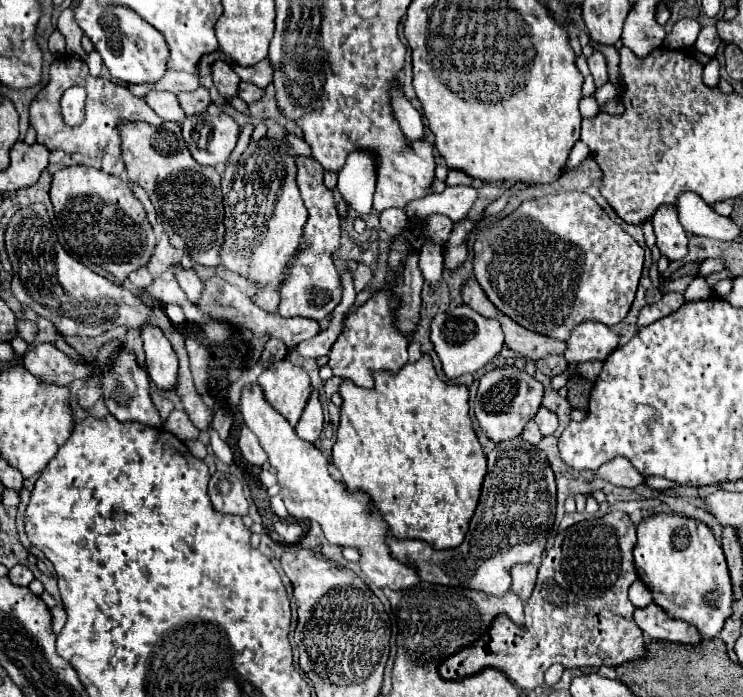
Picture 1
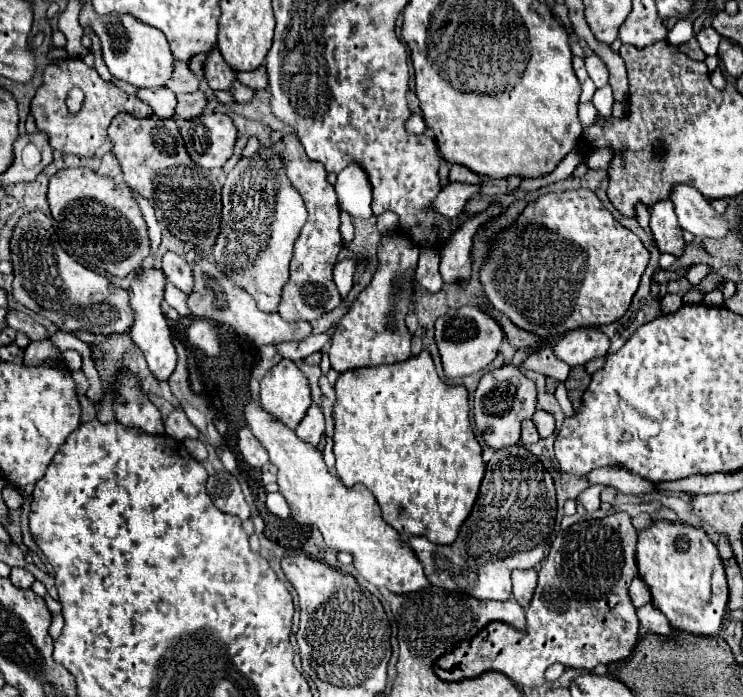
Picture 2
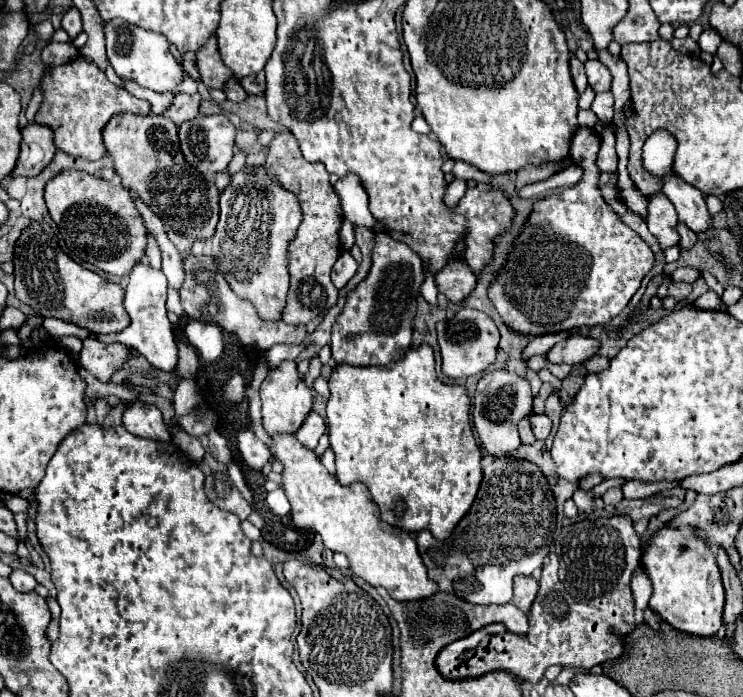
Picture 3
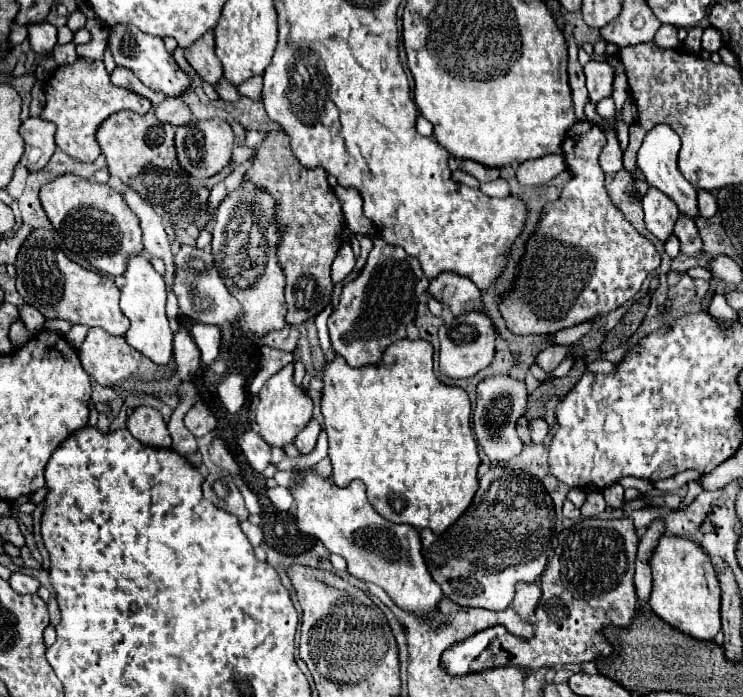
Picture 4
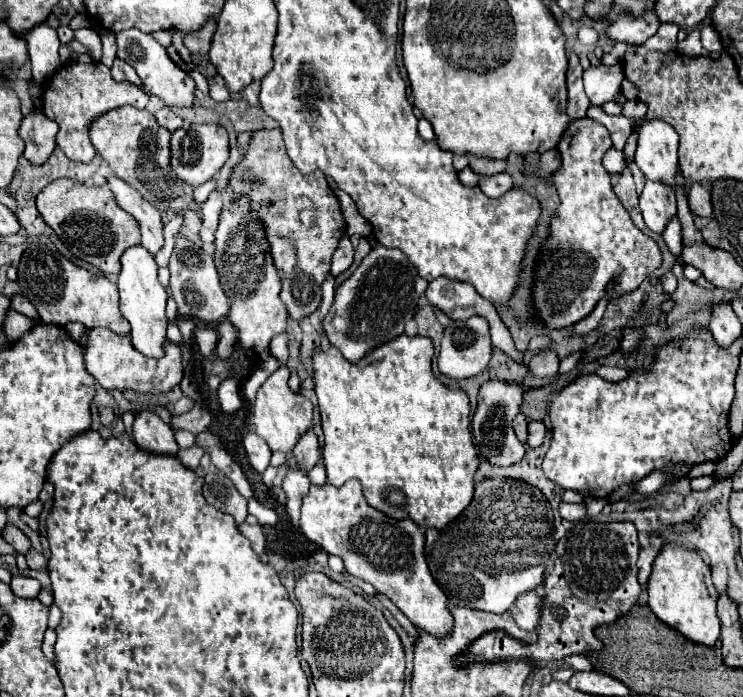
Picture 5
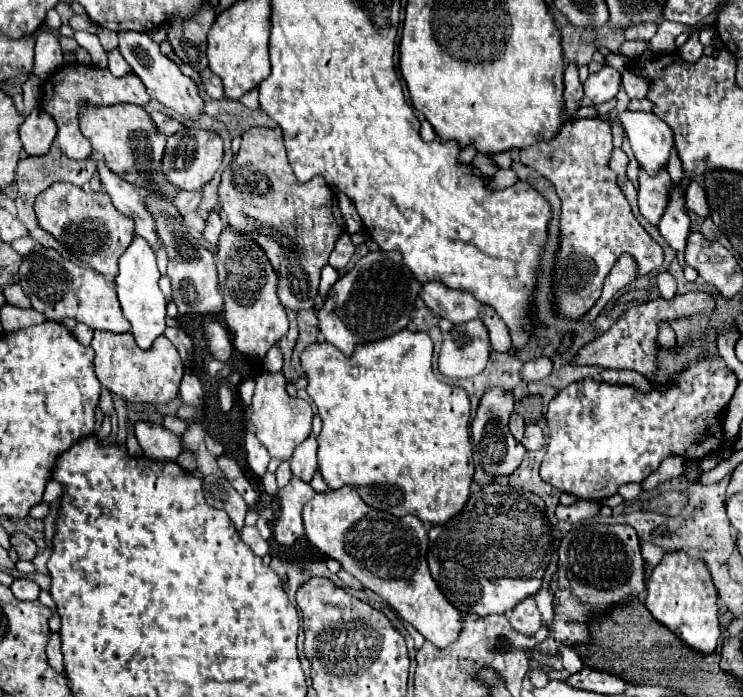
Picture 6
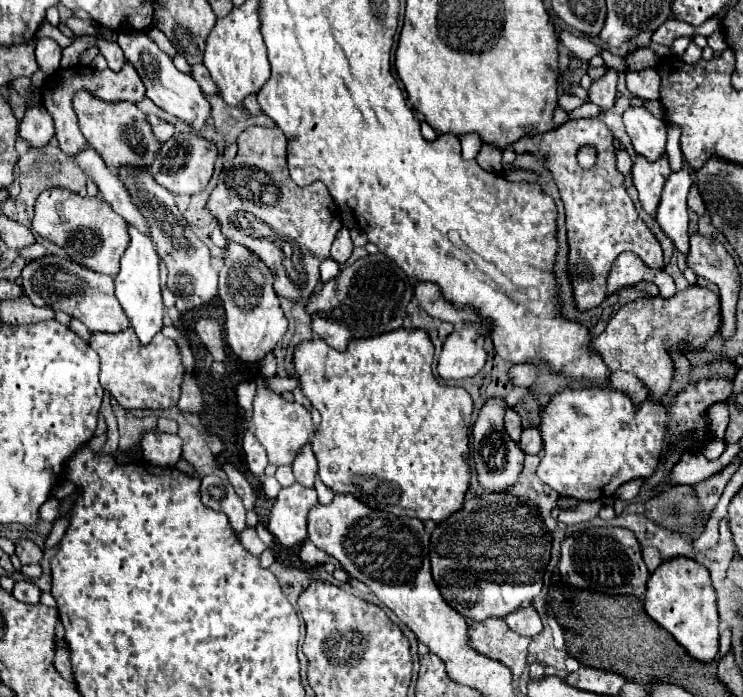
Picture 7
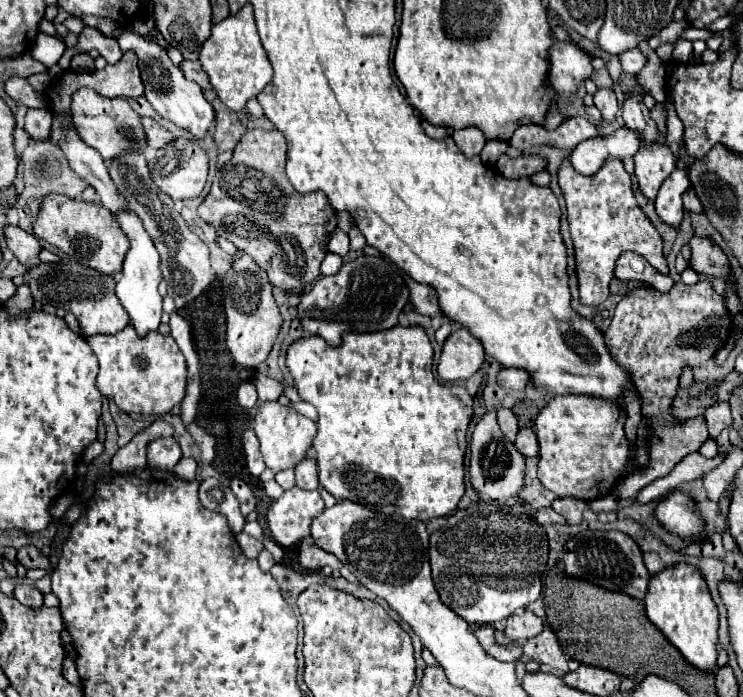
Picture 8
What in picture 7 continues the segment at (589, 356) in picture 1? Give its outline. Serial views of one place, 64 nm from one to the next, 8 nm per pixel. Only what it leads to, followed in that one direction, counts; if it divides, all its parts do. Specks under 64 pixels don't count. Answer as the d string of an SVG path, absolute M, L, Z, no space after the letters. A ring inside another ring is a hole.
M518 364L508 370L508 380L512 382L512 386L528 388L536 380L536 376L538 376L538 370L532 364Z

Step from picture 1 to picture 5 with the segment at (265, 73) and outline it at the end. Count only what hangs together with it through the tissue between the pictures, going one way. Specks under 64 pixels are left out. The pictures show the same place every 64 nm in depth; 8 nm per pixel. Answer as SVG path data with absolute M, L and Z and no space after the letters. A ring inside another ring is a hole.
M252 82L250 86L246 86L242 92L240 92L240 98L246 100L250 106L258 106L258 94L260 94L260 82Z

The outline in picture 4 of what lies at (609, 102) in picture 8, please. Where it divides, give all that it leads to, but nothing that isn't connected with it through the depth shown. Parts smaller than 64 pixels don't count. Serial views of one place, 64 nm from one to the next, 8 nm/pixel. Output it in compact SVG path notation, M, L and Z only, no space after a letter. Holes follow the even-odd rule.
M590 60L584 66L584 72L586 72L586 88L588 88L592 104L598 104L600 100L612 96L614 78L616 78L614 66L610 66L606 62Z

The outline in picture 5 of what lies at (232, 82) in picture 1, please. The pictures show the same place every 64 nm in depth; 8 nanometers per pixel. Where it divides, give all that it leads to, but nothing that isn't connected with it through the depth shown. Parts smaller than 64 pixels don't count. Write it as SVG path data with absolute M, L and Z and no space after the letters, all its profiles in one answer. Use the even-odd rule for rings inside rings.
M208 20L200 32L192 32L190 36L188 34L182 34L178 30L172 32L172 46L178 50L180 58L192 68L192 70L198 70L200 74L204 76L214 76L216 70L212 68L210 64L210 58L208 58L208 48L210 48L210 38L214 34L214 20Z

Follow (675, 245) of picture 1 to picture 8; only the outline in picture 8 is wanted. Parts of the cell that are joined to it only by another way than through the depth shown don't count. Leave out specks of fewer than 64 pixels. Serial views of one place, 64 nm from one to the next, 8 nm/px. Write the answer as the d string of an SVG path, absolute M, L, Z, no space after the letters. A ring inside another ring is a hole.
M650 142L648 146L642 146L640 152L636 152L634 156L634 164L638 186L648 200L656 198L656 192L662 186L662 182L676 168L674 154L664 142Z

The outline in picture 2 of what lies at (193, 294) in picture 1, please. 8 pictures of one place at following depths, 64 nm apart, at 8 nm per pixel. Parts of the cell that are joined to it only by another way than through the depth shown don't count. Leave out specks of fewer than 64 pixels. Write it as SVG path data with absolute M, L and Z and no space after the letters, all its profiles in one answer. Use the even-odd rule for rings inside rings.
M166 252L162 256L162 272L166 274L168 282L172 282L182 292L188 294L192 290L192 270L182 256L174 252Z

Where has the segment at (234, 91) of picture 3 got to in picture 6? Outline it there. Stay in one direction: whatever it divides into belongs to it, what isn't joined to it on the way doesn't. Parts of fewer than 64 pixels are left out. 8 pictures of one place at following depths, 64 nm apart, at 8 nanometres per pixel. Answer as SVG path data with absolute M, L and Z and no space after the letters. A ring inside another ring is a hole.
M204 68L204 70L200 70L200 78L202 78L204 92L210 98L224 98L224 90L222 90L222 84L220 84L218 76L212 76L212 72L208 68Z

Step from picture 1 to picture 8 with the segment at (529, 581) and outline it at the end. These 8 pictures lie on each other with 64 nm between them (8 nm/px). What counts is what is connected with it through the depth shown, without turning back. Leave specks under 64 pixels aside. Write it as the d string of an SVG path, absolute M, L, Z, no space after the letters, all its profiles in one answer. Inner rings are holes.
M520 610L506 620L504 634L506 634L506 638L510 638L514 642L524 642L524 640L540 634L542 628L544 628L544 624L536 614L528 612L528 610Z

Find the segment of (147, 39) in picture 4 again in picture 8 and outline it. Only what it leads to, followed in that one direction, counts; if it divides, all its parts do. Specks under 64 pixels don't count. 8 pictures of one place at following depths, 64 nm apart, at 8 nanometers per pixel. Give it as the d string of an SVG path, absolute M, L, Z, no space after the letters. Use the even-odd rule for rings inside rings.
M122 32L122 38L118 38L118 44L122 48L122 52L132 50L136 52L138 60L140 60L140 72L142 72L142 82L144 82L144 96L148 98L148 102L152 104L152 108L166 120L174 122L176 126L184 128L186 132L190 132L194 138L204 138L210 132L210 126L216 124L216 112L212 108L212 104L204 98L202 88L196 82L190 82L184 78L182 70L178 66L174 66L166 54L164 48L160 48L156 42L150 42L134 32Z

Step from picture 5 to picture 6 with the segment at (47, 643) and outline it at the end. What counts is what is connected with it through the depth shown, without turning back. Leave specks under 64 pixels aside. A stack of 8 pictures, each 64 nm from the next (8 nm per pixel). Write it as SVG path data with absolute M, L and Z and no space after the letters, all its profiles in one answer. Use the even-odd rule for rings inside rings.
M56 628L52 630L50 642L48 642L48 662L58 674L64 674L64 660L62 660L62 650L60 650L60 634L56 634Z

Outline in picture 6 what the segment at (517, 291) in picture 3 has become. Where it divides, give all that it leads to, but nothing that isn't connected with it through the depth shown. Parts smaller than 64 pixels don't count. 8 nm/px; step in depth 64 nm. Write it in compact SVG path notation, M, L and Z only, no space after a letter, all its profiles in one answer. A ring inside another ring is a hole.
M588 118L588 120L568 120L560 132L550 140L540 140L538 144L532 144L528 148L520 148L520 160L534 170L540 172L540 176L548 178L556 186L556 194L562 200L562 214L560 214L560 252L558 252L558 278L562 276L562 286L556 288L556 306L560 308L562 316L568 318L582 318L600 298L602 284L608 272L612 270L614 262L620 254L632 254L636 256L638 272L648 274L662 266L662 248L650 238L650 234L640 226L640 222L634 218L630 204L624 196L624 192L618 186L618 176L608 166L610 154L612 154L612 130L610 124L602 118Z

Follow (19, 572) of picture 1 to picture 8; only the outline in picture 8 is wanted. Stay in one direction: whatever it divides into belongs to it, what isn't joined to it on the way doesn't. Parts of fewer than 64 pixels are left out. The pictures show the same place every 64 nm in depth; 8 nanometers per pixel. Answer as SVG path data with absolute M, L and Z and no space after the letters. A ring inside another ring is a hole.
M16 584L16 590L14 590L14 596L24 604L24 606L30 606L30 608L42 608L44 602L42 602L42 592L32 586L32 584Z

